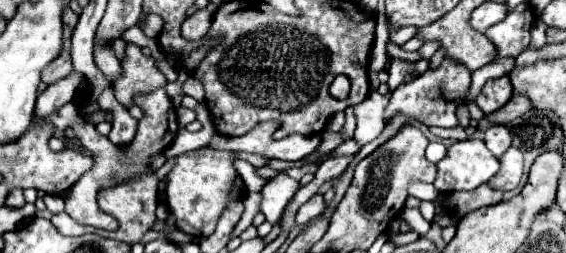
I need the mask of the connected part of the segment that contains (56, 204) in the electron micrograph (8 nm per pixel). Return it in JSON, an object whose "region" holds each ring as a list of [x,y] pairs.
{"region":[[[45,194],[45,198],[43,198],[43,200],[45,200],[47,210],[49,210],[53,216],[65,210],[65,202],[63,202],[63,198],[61,198],[61,196],[55,196],[55,194]]]}

